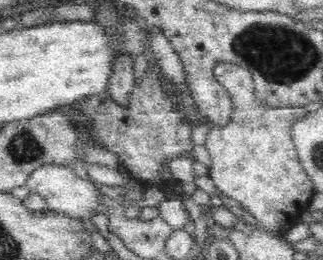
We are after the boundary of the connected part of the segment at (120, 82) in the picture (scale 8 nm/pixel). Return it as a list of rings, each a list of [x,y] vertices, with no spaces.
[[[119,52],[111,62],[113,63],[113,72],[111,72],[107,90],[110,97],[121,106],[129,104],[129,96],[133,92],[133,61],[130,54]]]

